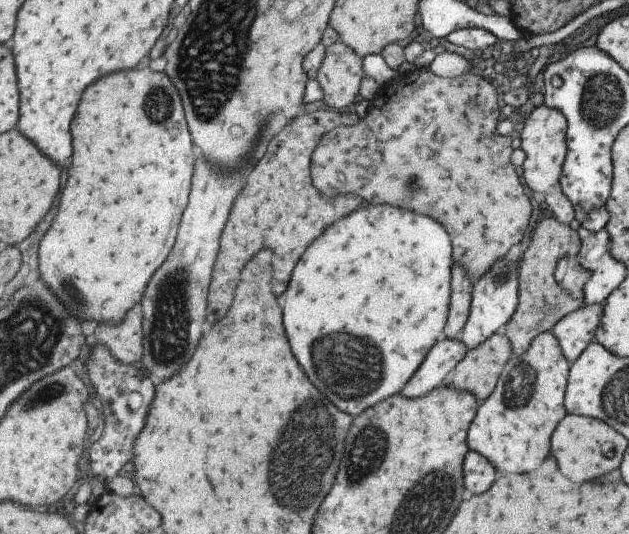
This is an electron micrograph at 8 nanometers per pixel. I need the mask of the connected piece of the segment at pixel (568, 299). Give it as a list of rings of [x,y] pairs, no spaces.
[[[548,217],[537,221],[534,235],[520,259],[518,306],[510,322],[501,330],[511,342],[513,355],[523,355],[535,336],[550,331],[565,314],[580,308],[583,304],[583,297],[579,293],[566,294],[554,278],[554,269],[562,256],[578,252],[578,239],[579,236],[575,230],[571,229],[568,224],[558,222],[556,218]]]

